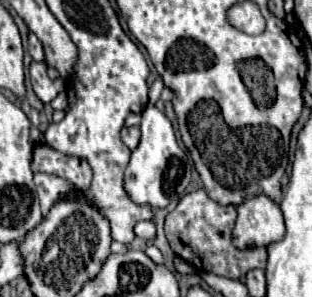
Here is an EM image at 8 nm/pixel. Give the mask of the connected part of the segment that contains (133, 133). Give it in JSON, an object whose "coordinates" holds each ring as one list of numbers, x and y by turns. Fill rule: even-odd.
{"coordinates":[[123,127,121,139,129,149,135,149,139,145,139,127]]}

